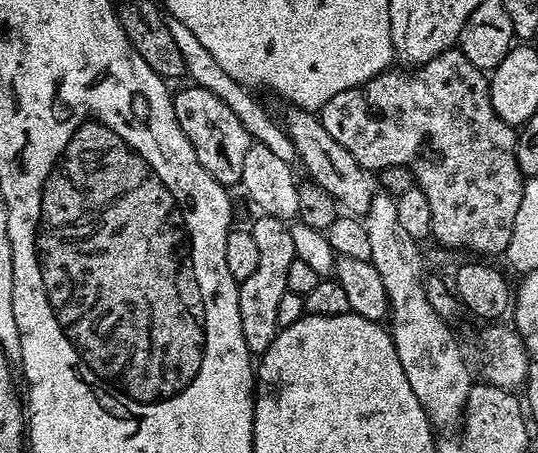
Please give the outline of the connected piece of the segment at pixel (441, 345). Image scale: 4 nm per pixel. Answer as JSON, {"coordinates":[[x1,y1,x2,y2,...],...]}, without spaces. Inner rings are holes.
{"coordinates":[[384,191,376,192,367,216,365,226,369,235,372,257,370,263,381,275,381,282,388,293,389,332,397,347,397,359,405,370,405,379,417,395,427,417,436,430,458,426,463,420,463,409,467,406,467,396,473,384,471,369,459,350,459,341,448,322,429,303,425,295,425,257,420,242,413,239,397,223,397,203,395,197]]}

